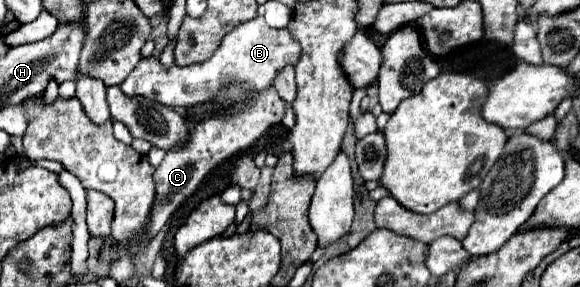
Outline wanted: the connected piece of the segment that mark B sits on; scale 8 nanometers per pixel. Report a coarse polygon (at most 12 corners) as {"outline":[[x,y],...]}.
{"outline":[[263,16],[193,66],[143,58],[125,96],[209,102],[227,82],[257,90],[295,66],[301,46]]}

